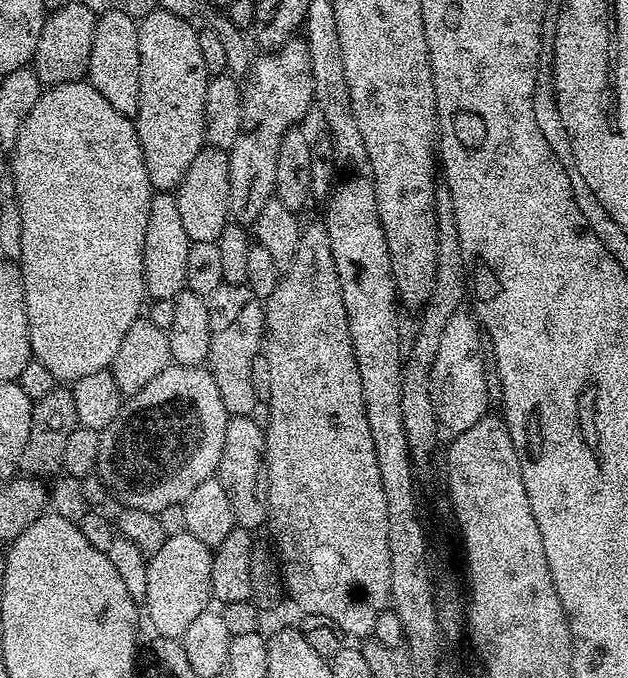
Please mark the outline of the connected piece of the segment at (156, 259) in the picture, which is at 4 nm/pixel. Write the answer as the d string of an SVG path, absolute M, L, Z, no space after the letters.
M156 192L150 202L150 218L146 218L144 243L144 290L152 300L175 300L187 289L186 257L192 241L182 226L182 214L172 192Z

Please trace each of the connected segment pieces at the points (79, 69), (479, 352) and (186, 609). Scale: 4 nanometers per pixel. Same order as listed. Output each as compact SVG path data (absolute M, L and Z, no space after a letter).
M70 2L61 8L53 8L47 13L31 63L41 85L65 84L84 80L87 77L90 66L90 46L94 46L96 17L97 13L86 10L86 6L82 6L79 2Z
M461 308L450 316L442 330L438 351L433 356L432 383L433 400L437 421L452 434L459 434L487 415L488 374L486 372L486 350L482 348L484 338L477 317L468 309Z
M183 532L168 536L161 548L148 557L146 598L142 604L148 607L148 620L157 637L183 637L184 632L190 629L190 624L209 611L212 600L212 554L213 549L198 542L194 534Z

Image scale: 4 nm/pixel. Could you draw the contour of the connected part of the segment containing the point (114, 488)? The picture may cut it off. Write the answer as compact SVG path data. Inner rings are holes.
M172 364L166 370L162 370L162 374L158 374L158 378L153 378L147 386L142 386L142 390L138 390L138 394L127 397L120 405L118 418L114 418L114 422L110 422L110 426L106 426L100 432L100 449L98 450L98 466L95 475L102 478L105 489L111 495L113 492L121 500L124 508L137 508L157 513L166 510L166 506L171 504L183 504L186 498L190 498L190 493L195 488L202 486L202 482L211 480L217 475L222 458L222 442L226 442L228 417L226 406L222 406L222 394L218 394L218 386L207 367L187 368L181 364Z

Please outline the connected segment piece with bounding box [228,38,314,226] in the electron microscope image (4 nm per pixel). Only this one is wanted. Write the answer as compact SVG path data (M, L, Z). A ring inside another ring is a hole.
M302 38L287 40L280 48L265 51L264 56L257 55L251 63L247 75L242 80L242 95L244 97L244 129L240 137L234 142L234 146L228 152L230 162L230 208L229 213L233 219L242 225L253 225L266 202L274 198L276 191L275 172L278 170L278 146L282 146L282 138L301 123L300 119L307 114L308 108L313 107L312 91L314 90L314 78L310 70L310 54L308 44Z

